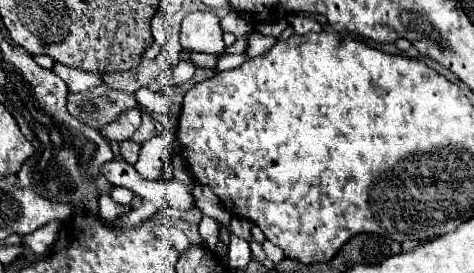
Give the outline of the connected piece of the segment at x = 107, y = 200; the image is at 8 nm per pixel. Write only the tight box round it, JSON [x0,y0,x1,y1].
[99,194,131,222]

